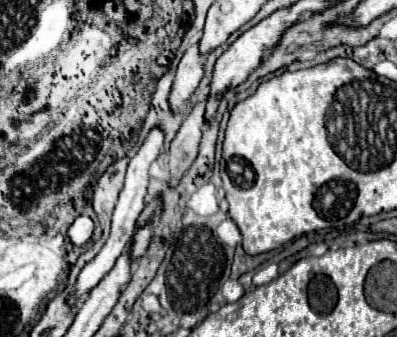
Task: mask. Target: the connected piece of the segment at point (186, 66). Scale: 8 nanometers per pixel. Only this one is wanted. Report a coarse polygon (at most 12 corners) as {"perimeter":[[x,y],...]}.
{"perimeter":[[200,47],[186,49],[176,71],[170,107],[178,111],[204,75]]}

